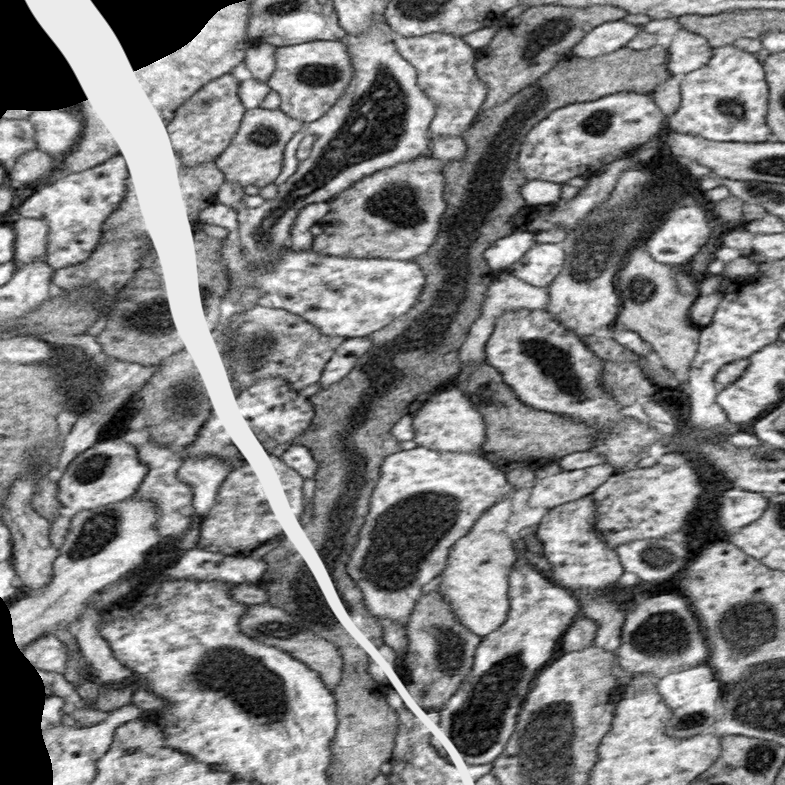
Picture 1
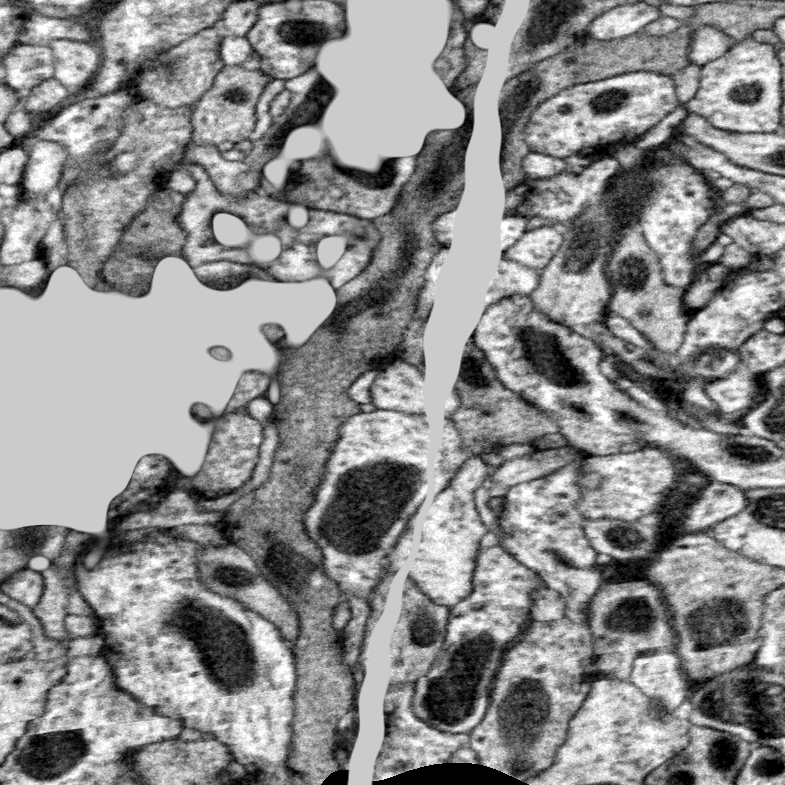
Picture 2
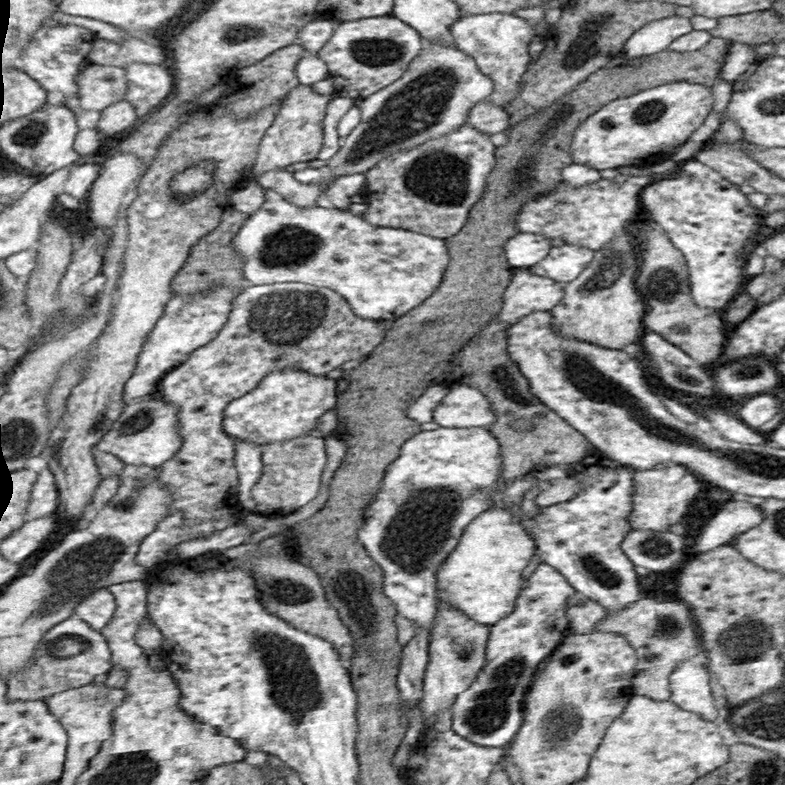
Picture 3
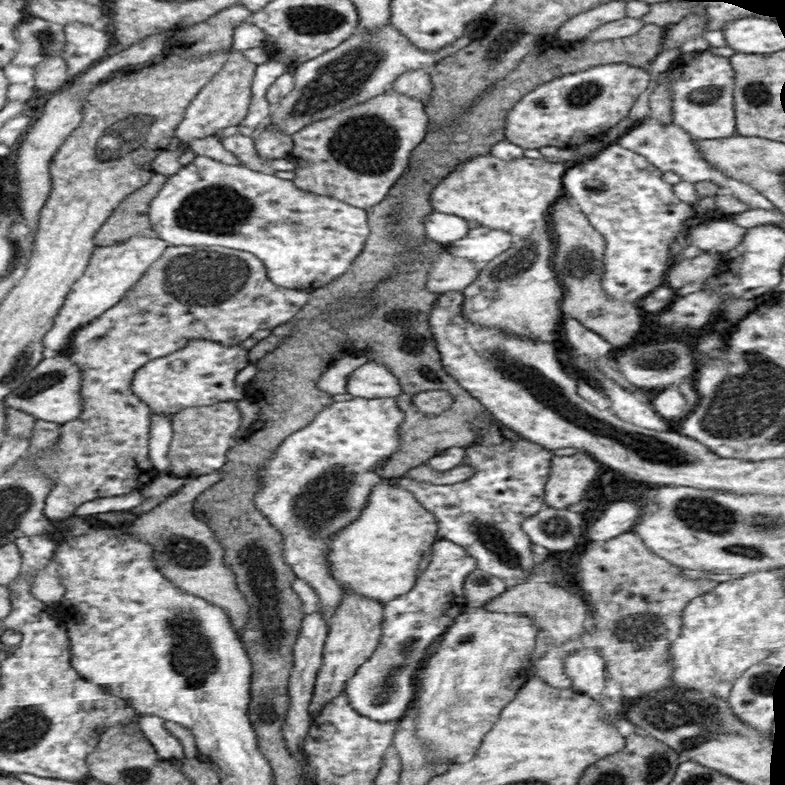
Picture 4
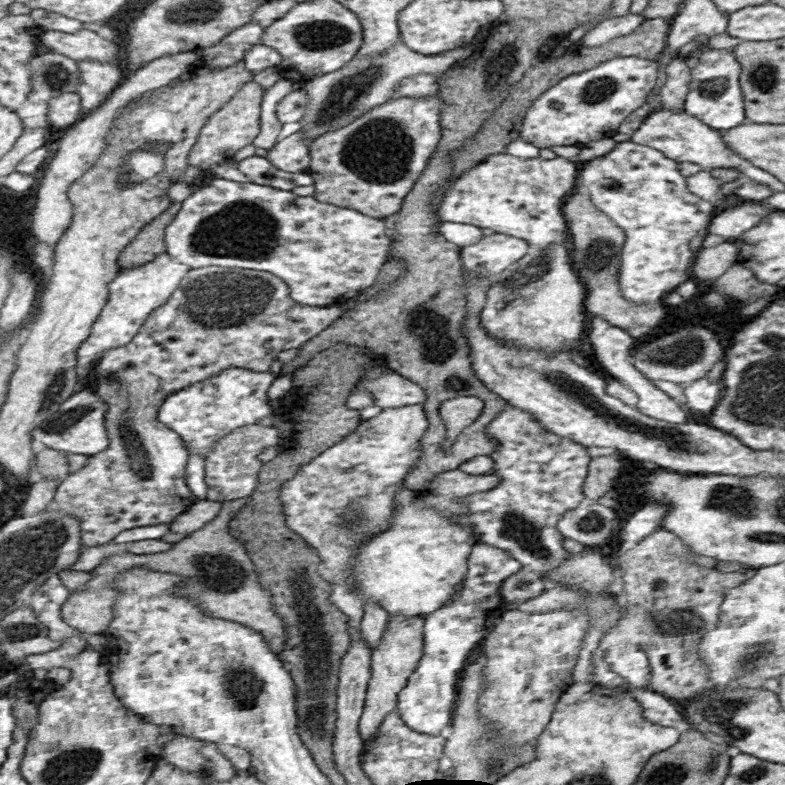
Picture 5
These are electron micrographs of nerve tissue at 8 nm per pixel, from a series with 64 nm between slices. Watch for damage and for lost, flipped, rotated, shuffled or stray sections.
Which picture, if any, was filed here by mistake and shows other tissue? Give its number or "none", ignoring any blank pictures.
none

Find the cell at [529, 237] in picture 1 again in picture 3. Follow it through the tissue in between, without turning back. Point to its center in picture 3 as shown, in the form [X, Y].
[524, 251]

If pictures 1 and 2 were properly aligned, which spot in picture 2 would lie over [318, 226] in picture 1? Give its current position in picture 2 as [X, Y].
[293, 182]

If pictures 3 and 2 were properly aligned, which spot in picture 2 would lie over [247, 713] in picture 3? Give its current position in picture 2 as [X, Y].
[178, 694]

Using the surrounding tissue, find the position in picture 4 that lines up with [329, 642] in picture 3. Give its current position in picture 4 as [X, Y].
[231, 606]

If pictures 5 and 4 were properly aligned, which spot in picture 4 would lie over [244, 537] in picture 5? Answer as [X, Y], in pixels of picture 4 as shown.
[204, 516]

